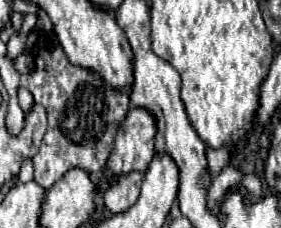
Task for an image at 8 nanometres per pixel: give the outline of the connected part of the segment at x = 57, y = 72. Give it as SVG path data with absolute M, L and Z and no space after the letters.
M55 37L41 43L35 55L35 69L29 75L21 75L19 85L31 91L35 103L43 105L49 117L49 127L41 141L39 155L33 157L35 181L49 189L73 167L81 167L93 173L93 177L101 175L113 149L117 127L123 123L129 109L127 91L111 89L95 71L73 67Z

